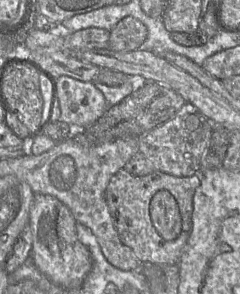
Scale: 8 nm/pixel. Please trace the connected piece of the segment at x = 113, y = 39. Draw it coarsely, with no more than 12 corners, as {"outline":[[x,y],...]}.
{"outline":[[127,16],[110,31],[108,49],[140,49],[146,26]]}

